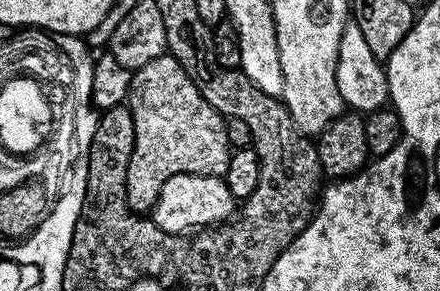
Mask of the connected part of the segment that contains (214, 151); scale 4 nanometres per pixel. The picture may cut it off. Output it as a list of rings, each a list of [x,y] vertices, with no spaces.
[[[167,52],[160,55],[156,60],[148,60],[148,64],[144,64],[139,70],[133,71],[130,80],[130,92],[128,95],[128,105],[132,112],[132,119],[135,121],[135,147],[132,150],[131,163],[128,164],[127,172],[127,204],[134,212],[150,212],[153,211],[156,200],[160,196],[160,188],[164,188],[164,184],[168,180],[172,180],[172,176],[180,176],[181,174],[199,174],[200,176],[208,176],[209,178],[222,178],[228,168],[228,160],[232,153],[232,147],[228,140],[228,132],[226,131],[226,118],[219,114],[216,108],[212,108],[212,104],[208,104],[208,100],[204,100],[204,96],[200,92],[200,88],[190,77],[190,71],[177,57],[172,56],[173,53]]]

